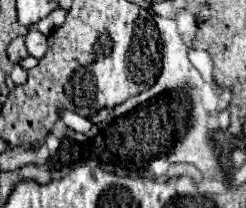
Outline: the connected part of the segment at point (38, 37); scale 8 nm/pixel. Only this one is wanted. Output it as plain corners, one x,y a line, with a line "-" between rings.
30,30
26,34
26,48
28,48
28,54
34,56
34,58
42,58
46,54
46,36
38,30

